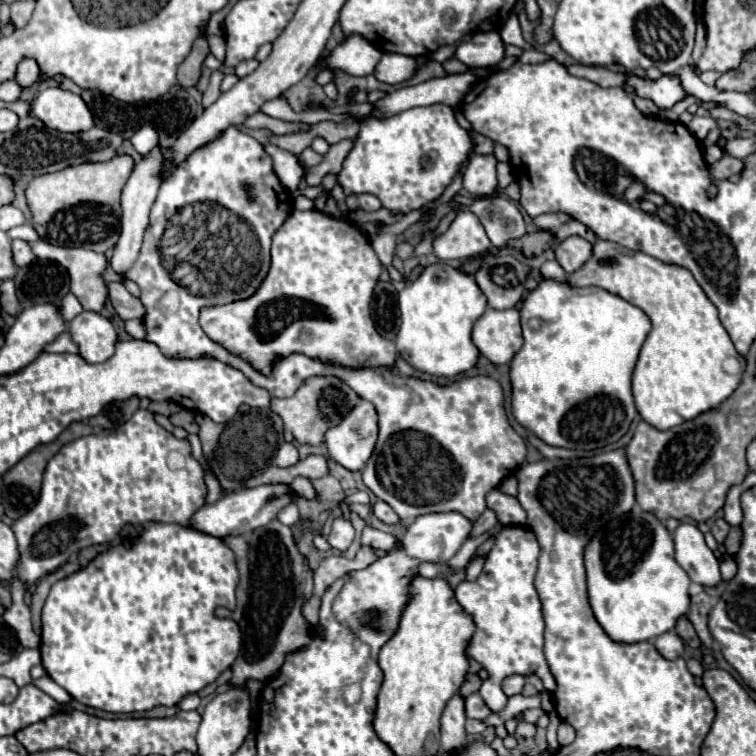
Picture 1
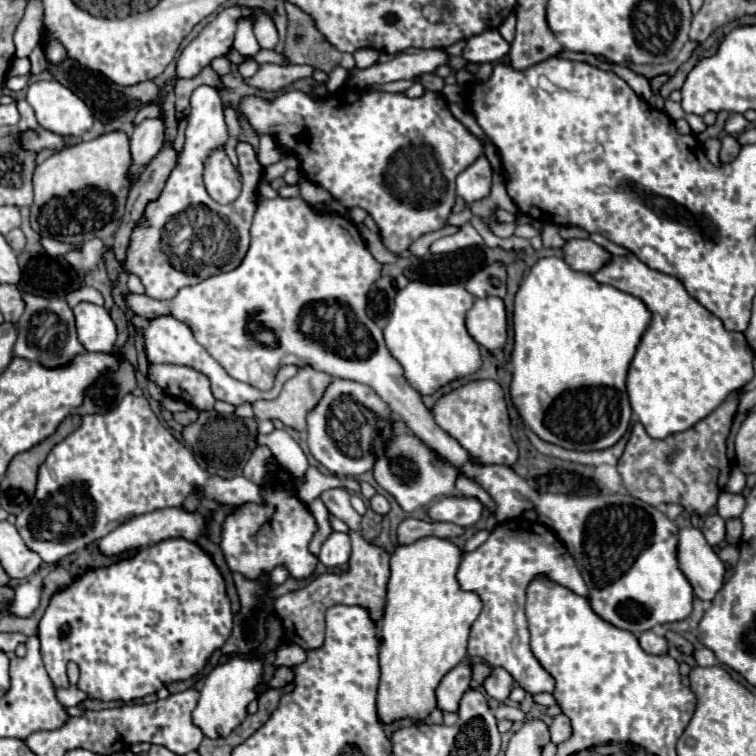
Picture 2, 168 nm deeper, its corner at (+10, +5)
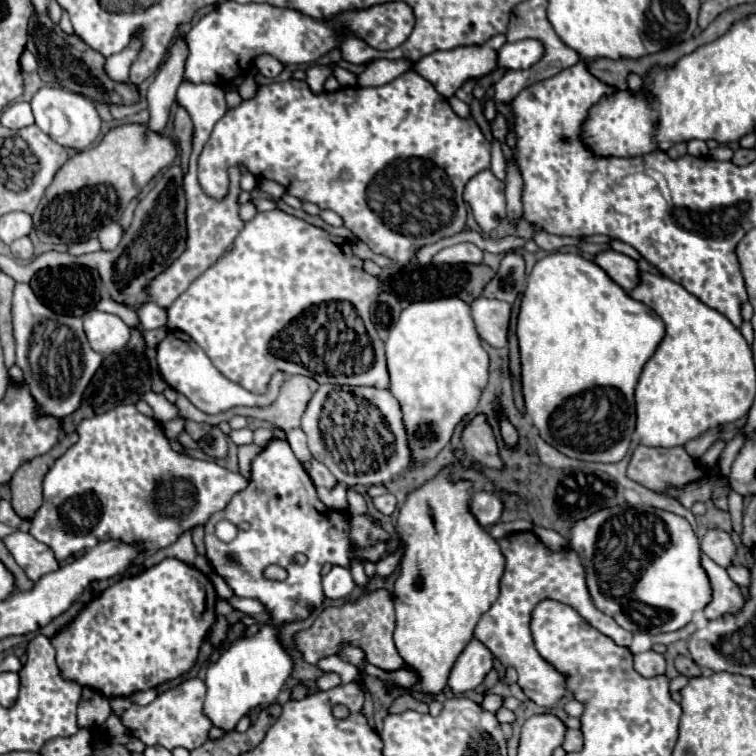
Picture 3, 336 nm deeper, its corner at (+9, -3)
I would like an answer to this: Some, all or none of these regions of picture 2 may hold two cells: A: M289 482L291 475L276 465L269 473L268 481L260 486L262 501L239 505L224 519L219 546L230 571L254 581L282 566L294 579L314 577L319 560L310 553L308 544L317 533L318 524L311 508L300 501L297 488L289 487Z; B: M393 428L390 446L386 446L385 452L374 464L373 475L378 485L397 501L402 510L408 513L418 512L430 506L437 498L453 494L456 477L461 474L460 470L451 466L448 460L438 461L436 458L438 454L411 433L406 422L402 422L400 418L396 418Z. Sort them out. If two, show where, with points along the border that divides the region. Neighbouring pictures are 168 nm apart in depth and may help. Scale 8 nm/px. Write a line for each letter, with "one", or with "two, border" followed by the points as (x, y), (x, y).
A: one
B: one

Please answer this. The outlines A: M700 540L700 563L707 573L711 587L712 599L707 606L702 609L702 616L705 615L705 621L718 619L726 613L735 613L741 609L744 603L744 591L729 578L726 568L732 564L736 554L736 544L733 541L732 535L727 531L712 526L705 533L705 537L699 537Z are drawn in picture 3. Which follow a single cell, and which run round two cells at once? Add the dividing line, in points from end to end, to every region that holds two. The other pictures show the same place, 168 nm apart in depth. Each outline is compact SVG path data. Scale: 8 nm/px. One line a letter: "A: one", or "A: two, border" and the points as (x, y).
A: two, border (701, 552), (713, 560), (725, 568)

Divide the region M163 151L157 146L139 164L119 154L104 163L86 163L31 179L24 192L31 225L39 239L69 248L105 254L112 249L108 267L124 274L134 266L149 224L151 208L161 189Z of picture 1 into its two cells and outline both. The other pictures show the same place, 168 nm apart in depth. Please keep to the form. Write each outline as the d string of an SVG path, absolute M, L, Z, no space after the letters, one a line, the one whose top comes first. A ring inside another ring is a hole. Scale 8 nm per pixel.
M157 146L148 155L142 158L139 164L134 165L130 179L126 182L121 194L121 219L120 235L116 245L112 249L112 257L108 261L108 267L112 268L116 274L124 277L124 274L134 266L138 259L143 243L143 234L149 224L151 208L161 189L164 179L161 177L163 151Z
M119 154L108 162L80 164L31 179L24 195L39 239L100 254L113 248L121 229L121 194L134 165L129 155Z

